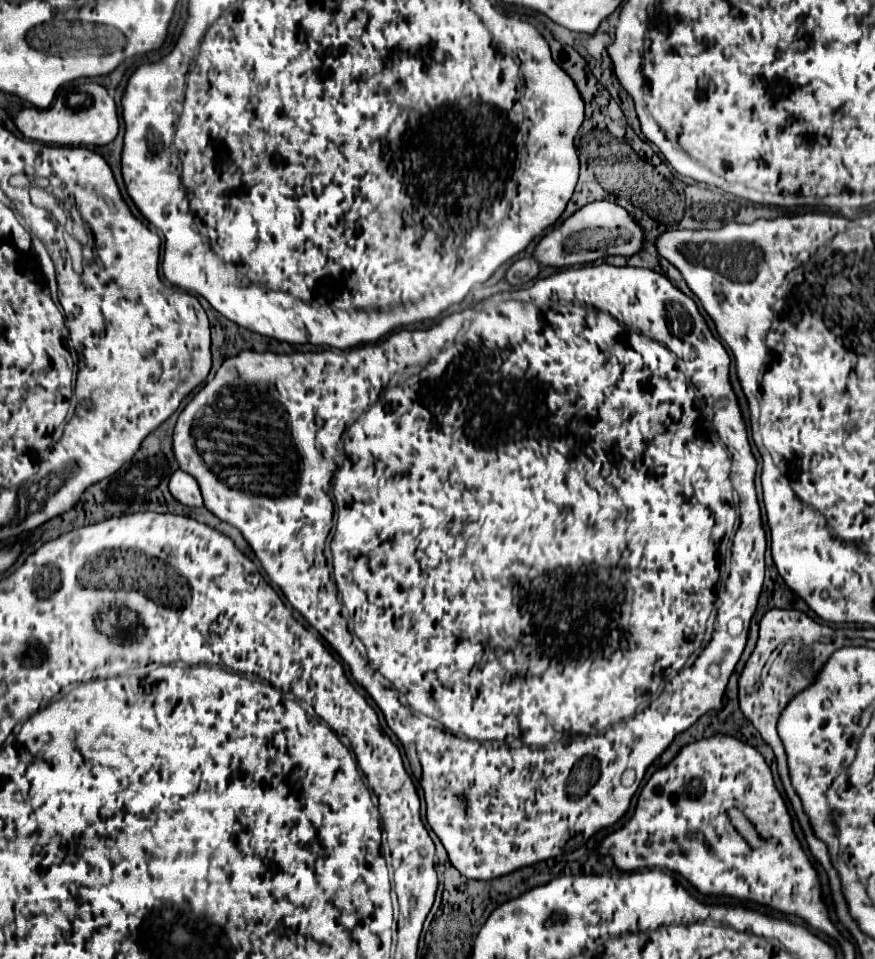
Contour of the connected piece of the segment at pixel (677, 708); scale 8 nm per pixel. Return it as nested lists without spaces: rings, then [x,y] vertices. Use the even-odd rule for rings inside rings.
[[[588,264],[588,266],[574,266],[567,267],[566,270],[560,270],[556,274],[552,274],[547,278],[537,280],[532,288],[529,290],[522,290],[526,292],[527,296],[518,296],[516,300],[506,300],[506,302],[492,302],[492,300],[484,300],[480,306],[482,310],[476,314],[474,320],[470,320],[470,326],[466,326],[466,314],[464,312],[458,312],[458,314],[450,314],[446,318],[442,318],[438,324],[432,324],[430,328],[418,328],[418,330],[398,330],[398,332],[392,332],[386,340],[380,340],[376,344],[362,344],[358,348],[354,348],[352,352],[338,352],[338,350],[316,350],[316,352],[292,352],[292,354],[274,354],[274,352],[254,352],[254,350],[242,350],[240,354],[236,356],[230,356],[222,362],[222,366],[216,370],[216,374],[212,378],[206,380],[204,388],[184,406],[184,410],[180,412],[178,416],[178,424],[174,426],[174,434],[172,434],[172,448],[174,448],[174,456],[178,460],[178,466],[180,470],[188,472],[190,476],[196,478],[196,482],[200,484],[200,490],[202,490],[202,496],[204,496],[204,506],[214,514],[218,516],[220,520],[236,526],[242,536],[246,538],[246,542],[252,546],[254,554],[258,556],[262,568],[266,570],[266,576],[271,584],[276,584],[282,592],[284,597],[288,600],[289,604],[294,610],[298,610],[306,622],[318,630],[318,634],[336,650],[336,654],[350,666],[350,672],[354,676],[354,680],[372,696],[372,700],[378,704],[378,708],[382,710],[390,730],[398,736],[398,740],[402,742],[404,746],[404,752],[410,760],[410,770],[412,774],[418,778],[422,790],[424,790],[424,798],[426,798],[426,818],[428,818],[428,824],[430,828],[434,830],[434,834],[440,838],[440,842],[444,844],[446,852],[448,852],[448,858],[450,862],[460,870],[462,876],[466,878],[474,878],[474,880],[490,880],[490,878],[498,878],[498,876],[504,876],[504,874],[510,874],[514,872],[516,868],[522,868],[522,866],[530,866],[530,864],[536,864],[540,860],[548,860],[548,858],[554,858],[554,856],[560,856],[564,852],[572,852],[576,848],[580,848],[590,836],[594,836],[598,830],[602,828],[608,828],[612,826],[614,822],[618,822],[628,806],[630,806],[630,800],[634,796],[634,792],[638,790],[642,778],[644,778],[644,772],[646,768],[670,746],[670,742],[674,740],[676,734],[688,730],[702,714],[706,714],[708,710],[712,708],[720,708],[722,704],[722,694],[724,694],[724,688],[728,684],[728,678],[736,666],[736,662],[740,660],[740,654],[744,652],[744,646],[746,646],[746,636],[748,636],[748,624],[750,624],[750,618],[756,610],[756,604],[758,604],[758,596],[760,596],[760,590],[762,590],[763,582],[765,578],[765,552],[766,552],[766,531],[764,529],[760,506],[758,506],[758,498],[756,494],[756,486],[754,486],[754,474],[756,474],[757,461],[752,454],[750,444],[748,444],[748,434],[746,434],[746,422],[742,418],[742,410],[740,410],[740,404],[738,404],[738,398],[734,394],[734,388],[732,388],[732,382],[730,382],[730,356],[728,352],[724,350],[724,346],[712,336],[704,316],[698,312],[698,306],[696,302],[686,296],[682,290],[678,290],[664,274],[658,274],[654,270],[648,270],[648,268],[636,268],[636,266],[610,266],[610,264]],[[232,406],[238,406],[238,414],[230,414],[230,408]],[[232,422],[242,422],[240,426],[244,426],[244,434],[248,434],[248,440],[250,440],[250,446],[252,444],[264,444],[264,448],[280,448],[280,462],[278,462],[278,456],[276,456],[276,462],[272,460],[272,456],[262,456],[262,466],[260,466],[260,460],[254,460],[258,462],[258,466],[234,466],[234,464],[226,464],[226,474],[256,474],[256,488],[272,488],[272,494],[264,494],[260,490],[256,490],[256,496],[250,496],[246,494],[244,490],[240,488],[232,488],[230,480],[222,480],[216,470],[212,470],[206,460],[226,460],[226,456],[222,458],[216,458],[216,452],[204,452],[200,450],[200,444],[198,444],[198,438],[202,438],[202,432],[204,436],[212,436],[212,434],[218,434],[218,436],[226,436],[232,432]],[[346,432],[346,440],[344,440],[344,452],[346,452],[346,460],[342,464],[342,468],[338,468],[338,442],[340,442],[340,436]],[[334,490],[334,498],[336,498],[336,504],[338,504],[338,524],[336,524],[336,532],[332,536],[332,542],[330,542],[330,548],[332,548],[332,554],[334,554],[334,562],[330,562],[324,550],[328,539],[328,534],[332,530],[332,516],[334,516],[334,502],[332,502],[332,492]],[[732,540],[732,544],[738,544],[738,548],[742,548],[742,552],[746,552],[746,560],[740,558],[732,558],[732,574],[728,576],[728,580],[724,582],[724,592],[720,594],[720,606],[716,610],[716,619],[714,622],[714,630],[710,642],[701,649],[696,662],[686,668],[686,660],[688,656],[698,650],[702,646],[702,638],[704,638],[704,630],[706,630],[706,620],[710,616],[710,612],[714,610],[714,604],[716,604],[716,598],[718,598],[718,592],[720,592],[720,562],[724,560],[724,554],[728,550],[728,542]],[[338,593],[342,600],[343,611],[340,612],[340,602],[338,602]],[[614,598],[616,598],[616,630],[614,630]],[[347,620],[353,621],[352,631],[366,646],[366,656],[364,658],[358,648],[354,646],[354,636],[352,632],[348,630]],[[580,760],[588,760],[584,762],[584,776],[576,776],[576,782],[574,782],[574,794],[568,792],[568,782],[570,782],[570,776],[572,776],[572,768],[580,762]],[[624,770],[636,770],[636,780],[632,786],[624,786],[620,782],[620,776]]]

